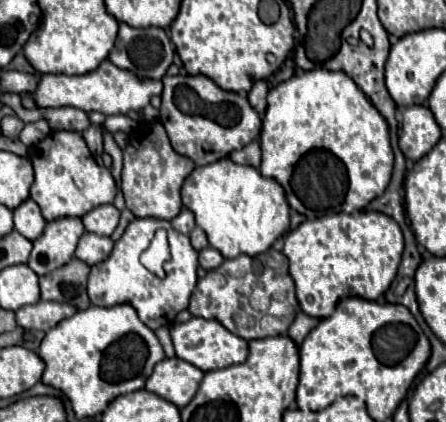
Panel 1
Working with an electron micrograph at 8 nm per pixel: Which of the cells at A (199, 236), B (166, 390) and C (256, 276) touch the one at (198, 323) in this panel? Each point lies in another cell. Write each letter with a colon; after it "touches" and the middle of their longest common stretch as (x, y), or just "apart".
A: apart
B: touches (190, 363)
C: touches (223, 326)

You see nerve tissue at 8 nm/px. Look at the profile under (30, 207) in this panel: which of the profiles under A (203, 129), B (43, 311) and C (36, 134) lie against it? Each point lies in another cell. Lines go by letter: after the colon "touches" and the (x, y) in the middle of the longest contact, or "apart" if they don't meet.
A: apart
B: apart
C: apart

